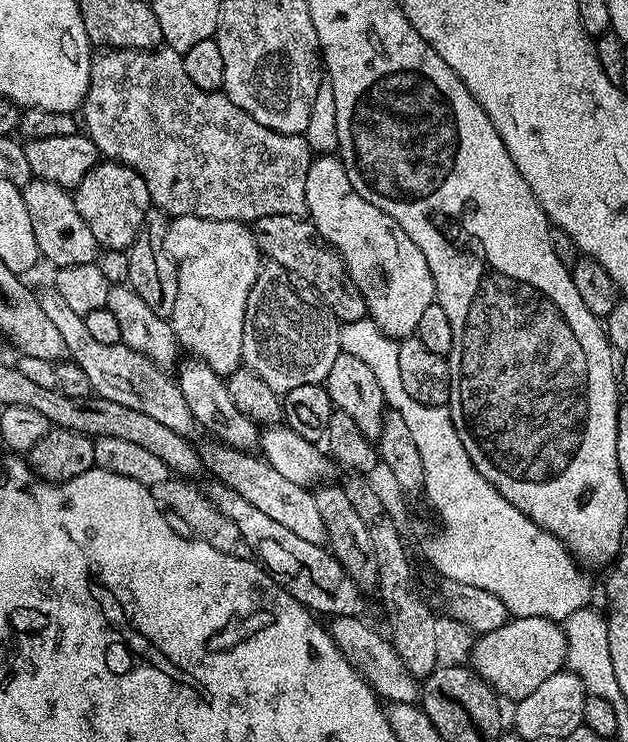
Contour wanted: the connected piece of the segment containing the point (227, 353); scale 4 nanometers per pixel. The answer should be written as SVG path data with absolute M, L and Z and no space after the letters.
M178 216L168 221L166 250L176 263L178 298L169 323L185 353L199 358L218 375L227 378L242 361L242 330L246 298L258 278L262 257L251 227L238 220L211 220Z

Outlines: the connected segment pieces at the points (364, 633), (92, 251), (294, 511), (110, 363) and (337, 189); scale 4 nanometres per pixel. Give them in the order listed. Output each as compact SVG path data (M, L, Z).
M334 616L327 621L326 627L328 633L332 636L332 641L342 650L342 654L363 680L366 681L373 692L380 697L384 702L410 703L415 704L420 699L421 681L410 674L410 670L406 670L406 666L402 662L402 658L398 658L398 654L394 650L391 639L387 635L384 636L380 632L375 632L370 625L367 624L367 619L359 616Z
M33 178L22 191L26 214L30 214L30 230L34 230L36 245L45 261L48 259L56 268L96 262L98 255L96 239L94 234L90 234L90 226L82 222L82 214L78 214L78 206L69 189L54 182Z
M219 442L199 445L200 456L205 467L213 472L215 479L228 488L233 488L246 502L250 502L263 510L274 522L286 526L286 530L294 530L298 538L305 542L324 544L327 541L326 525L322 520L321 511L318 510L314 495L308 488L298 486L298 482L289 482L274 466L270 466L263 455L252 452L239 452L236 449L225 447Z
M48 286L45 292L41 291L39 293L39 298L43 312L49 316L50 322L54 322L58 334L62 334L62 342L66 342L68 356L78 366L82 366L86 378L90 378L90 386L95 395L110 398L110 402L119 402L122 406L130 406L130 410L142 410L142 414L150 414L150 418L162 422L162 426L170 426L170 430L174 430L187 438L192 436L192 431L197 431L196 419L194 414L190 414L190 406L186 406L186 398L182 398L182 390L165 369L159 368L153 360L146 358L138 350L130 350L130 346L121 343L105 346L103 342L96 341L86 331L84 318L74 314L74 310L70 310L69 304L63 300L62 294L56 292L55 287Z
M320 154L313 159L306 174L306 202L312 225L344 259L344 269L358 286L371 320L390 337L413 335L426 306L435 301L436 287L426 257L414 246L410 234L357 194L336 154Z

